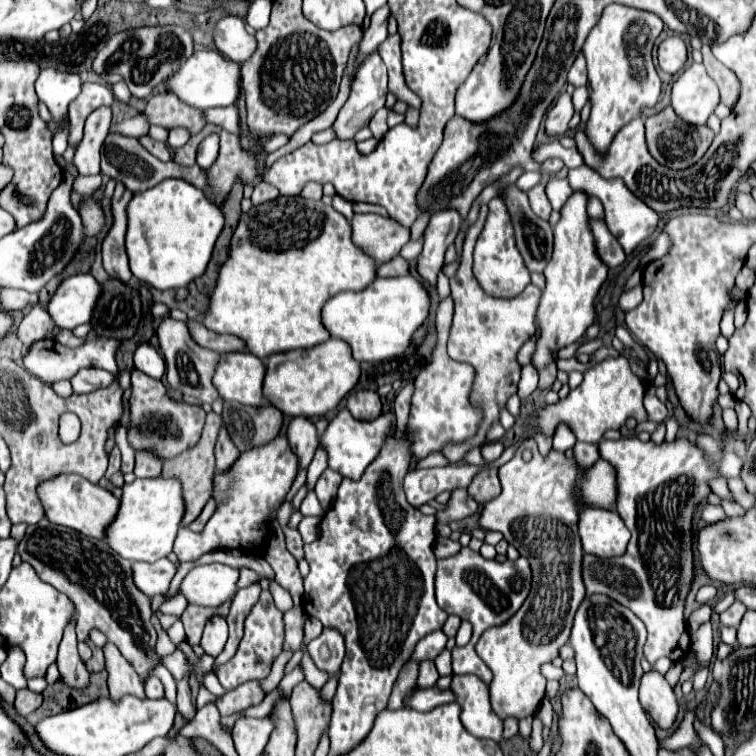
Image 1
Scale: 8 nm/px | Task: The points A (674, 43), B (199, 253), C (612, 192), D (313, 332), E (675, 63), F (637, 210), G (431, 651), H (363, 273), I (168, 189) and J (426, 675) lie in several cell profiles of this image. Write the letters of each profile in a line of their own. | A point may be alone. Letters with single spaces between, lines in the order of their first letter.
A E
B I
C F
D H
G
J

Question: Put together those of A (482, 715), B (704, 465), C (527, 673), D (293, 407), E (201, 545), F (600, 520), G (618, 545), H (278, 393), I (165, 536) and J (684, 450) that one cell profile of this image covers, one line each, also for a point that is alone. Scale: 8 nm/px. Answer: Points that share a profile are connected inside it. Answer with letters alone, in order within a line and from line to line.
A
B J
C
D H
E
F G
I

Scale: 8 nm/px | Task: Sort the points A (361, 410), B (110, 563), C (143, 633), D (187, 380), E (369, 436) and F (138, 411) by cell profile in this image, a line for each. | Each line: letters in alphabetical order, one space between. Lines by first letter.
A
B C
D
E
F

